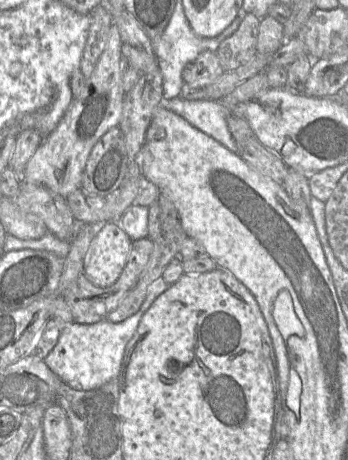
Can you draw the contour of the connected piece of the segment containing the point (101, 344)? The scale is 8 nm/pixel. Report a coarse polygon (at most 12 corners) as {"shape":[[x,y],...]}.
{"shape":[[168,287],[122,322],[63,324],[44,363],[76,390],[119,376],[127,343]]}

